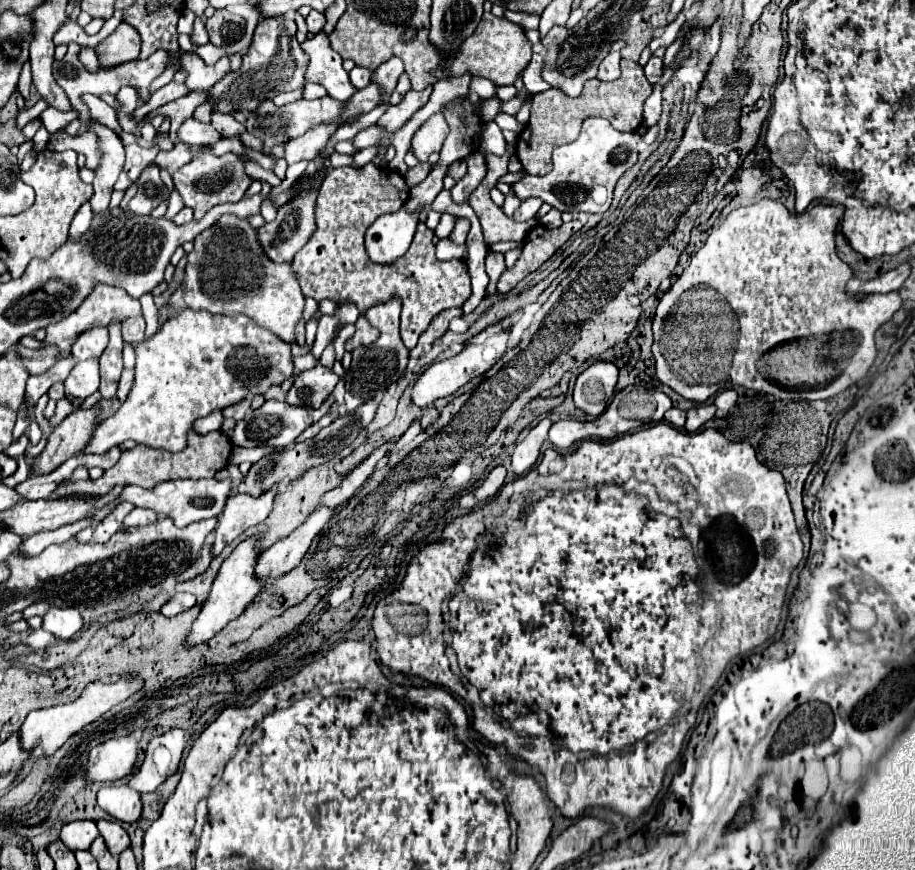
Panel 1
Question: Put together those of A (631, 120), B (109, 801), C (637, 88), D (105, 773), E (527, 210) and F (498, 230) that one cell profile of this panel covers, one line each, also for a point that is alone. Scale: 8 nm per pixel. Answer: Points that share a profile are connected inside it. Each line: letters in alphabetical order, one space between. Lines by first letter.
A C
B
D
E
F

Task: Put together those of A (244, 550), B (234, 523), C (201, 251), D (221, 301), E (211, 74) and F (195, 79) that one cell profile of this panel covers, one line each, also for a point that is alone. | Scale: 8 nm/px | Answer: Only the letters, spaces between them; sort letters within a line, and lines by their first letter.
A
B
C D
E F

